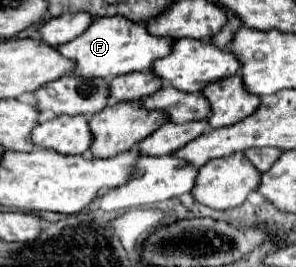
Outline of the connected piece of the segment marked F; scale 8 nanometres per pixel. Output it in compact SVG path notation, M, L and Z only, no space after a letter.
M111 16L111 18L95 18L91 26L83 34L79 34L79 38L59 44L57 50L65 58L75 62L71 76L109 80L129 72L149 72L157 58L163 58L171 52L171 46L173 46L171 38L151 36L145 24L131 22L123 16Z

